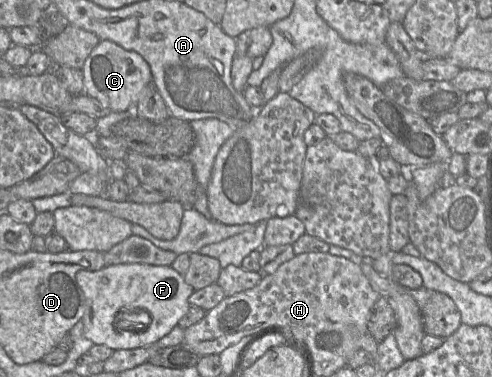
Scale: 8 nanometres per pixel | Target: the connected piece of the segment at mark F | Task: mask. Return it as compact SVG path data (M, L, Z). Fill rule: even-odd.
M139 263L107 265L97 271L82 269L76 273L76 281L84 295L81 318L84 337L93 344L105 345L114 351L142 348L164 337L188 312L188 298L194 291L171 266ZM140 310L147 311L151 317L147 327L127 330L115 326L118 312L134 313Z

